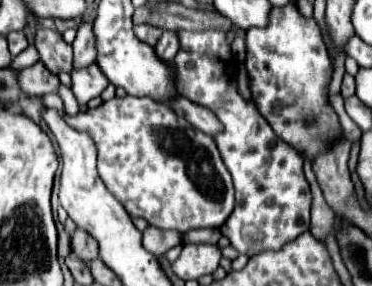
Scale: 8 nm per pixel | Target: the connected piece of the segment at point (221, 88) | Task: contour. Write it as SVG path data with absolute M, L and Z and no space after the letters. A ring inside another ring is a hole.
M179 31L179 41L179 53L173 59L179 95L209 107L225 127L215 143L233 177L235 209L223 223L221 233L239 253L249 257L261 251L277 251L309 229L311 191L303 175L303 159L297 149L275 135L257 107L237 93L237 85L231 85L227 65L233 53L223 31Z

